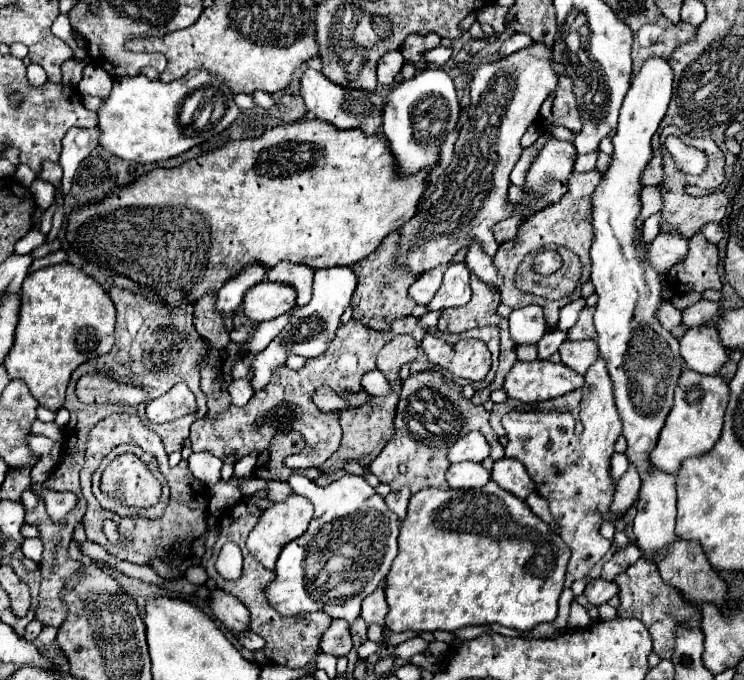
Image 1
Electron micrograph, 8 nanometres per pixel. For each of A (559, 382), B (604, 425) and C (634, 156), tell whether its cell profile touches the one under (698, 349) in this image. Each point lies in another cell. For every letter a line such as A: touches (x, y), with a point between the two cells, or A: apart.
A: apart
B: apart
C: touches (680, 355)

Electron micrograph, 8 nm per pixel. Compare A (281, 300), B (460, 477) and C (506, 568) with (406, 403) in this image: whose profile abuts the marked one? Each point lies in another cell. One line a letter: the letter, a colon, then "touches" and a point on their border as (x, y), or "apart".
A: apart
B: touches (445, 476)
C: touches (430, 487)

